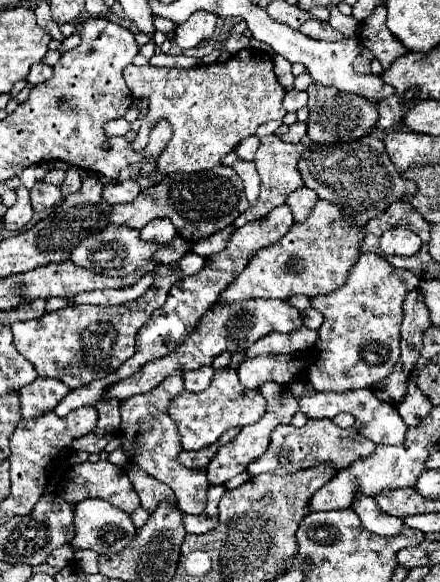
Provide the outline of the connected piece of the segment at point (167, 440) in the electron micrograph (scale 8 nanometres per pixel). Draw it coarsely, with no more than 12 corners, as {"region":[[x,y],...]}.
{"region":[[175,371],[153,391],[121,401],[121,449],[201,515],[207,473],[179,463],[167,413],[183,391]]}

